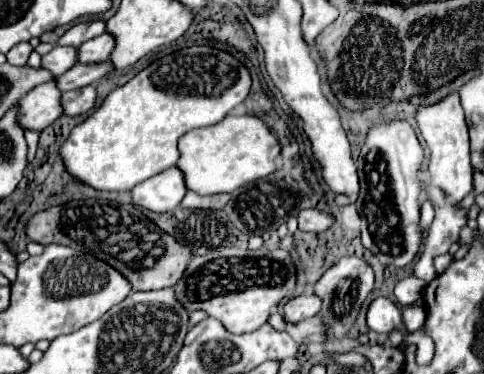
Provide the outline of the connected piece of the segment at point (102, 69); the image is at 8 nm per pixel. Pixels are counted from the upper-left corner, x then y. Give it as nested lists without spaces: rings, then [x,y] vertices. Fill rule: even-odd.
[[[104,62],[104,64],[90,64],[90,66],[76,64],[68,72],[56,76],[56,86],[60,88],[60,92],[78,90],[78,88],[84,88],[88,84],[94,84],[104,74],[108,74],[110,70],[112,70],[112,66],[108,62]]]

